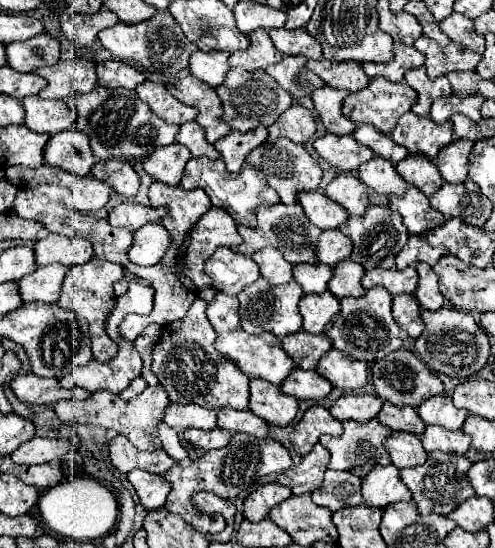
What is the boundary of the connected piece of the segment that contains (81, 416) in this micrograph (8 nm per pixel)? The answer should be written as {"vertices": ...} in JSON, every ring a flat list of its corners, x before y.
{"vertices":[[156,385,156,387,146,387,140,395,132,397,130,401,122,401,118,395,108,393,108,391,92,393,86,401,62,399,54,405,54,411,64,423,96,425,104,429,114,429,116,433,128,437,142,451,156,451,156,449,162,449,162,441,158,435,158,423,162,421,162,415,168,403,170,401,168,401,168,395,164,393,164,387]]}

